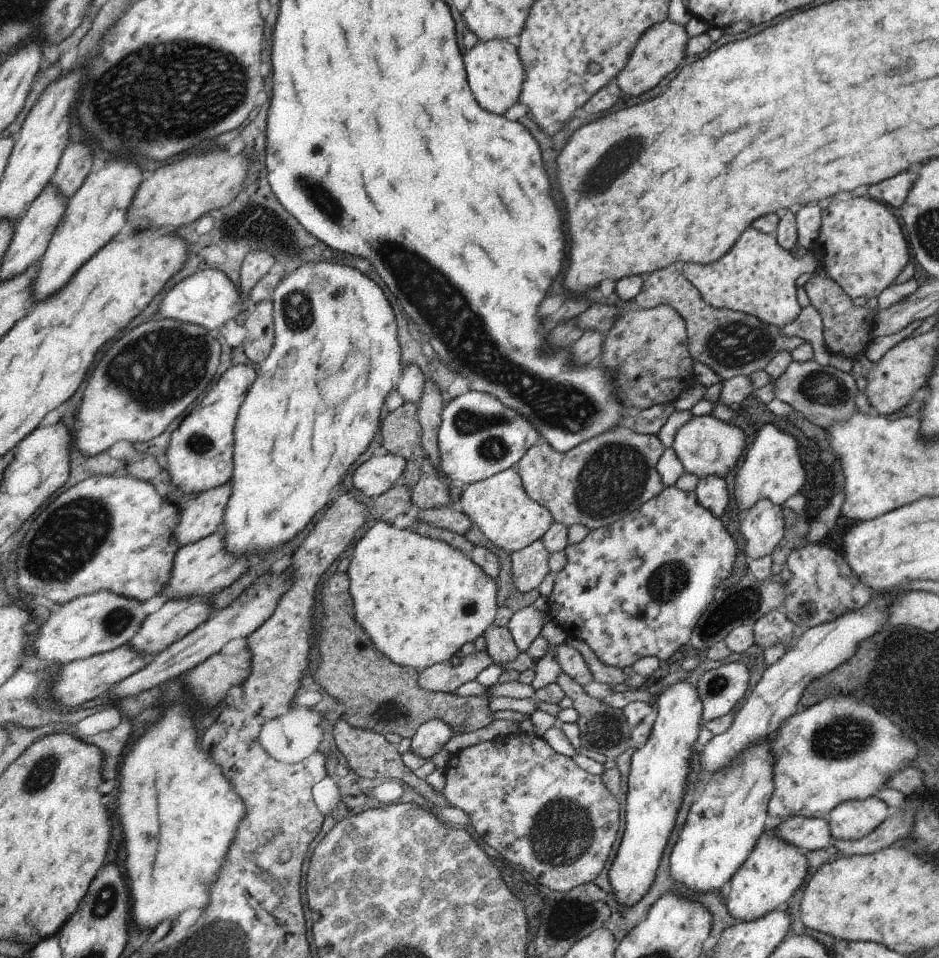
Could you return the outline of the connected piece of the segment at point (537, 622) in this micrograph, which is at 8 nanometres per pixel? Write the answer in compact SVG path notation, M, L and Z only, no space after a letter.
M530 605L515 612L507 627L521 652L526 652L549 620L548 611L538 611Z

